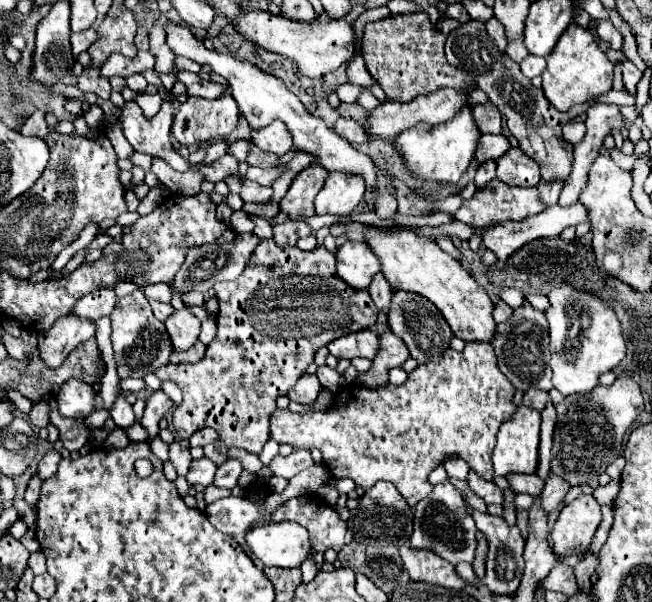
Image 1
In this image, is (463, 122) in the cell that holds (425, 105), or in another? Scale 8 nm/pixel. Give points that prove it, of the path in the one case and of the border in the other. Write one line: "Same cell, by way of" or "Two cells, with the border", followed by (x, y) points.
Two cells, with the border (393, 142), (402, 131), (415, 127), (418, 123), (439, 125), (444, 123), (444, 121), (448, 121), (448, 119), (452, 119), (464, 105), (468, 104)

